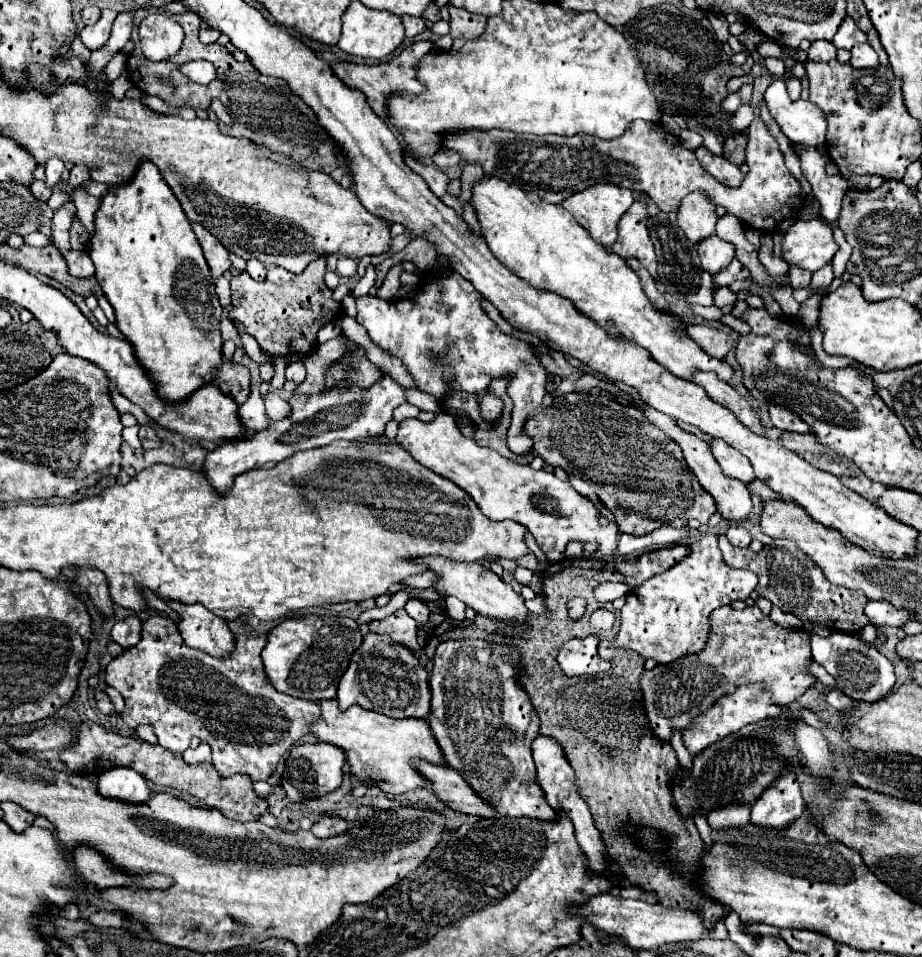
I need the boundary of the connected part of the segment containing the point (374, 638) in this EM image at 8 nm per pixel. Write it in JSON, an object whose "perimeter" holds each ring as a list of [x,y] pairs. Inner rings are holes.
{"perimeter":[[[367,633],[361,647],[351,655],[349,667],[339,679],[337,687],[339,709],[349,709],[351,705],[361,705],[375,713],[383,713],[393,719],[427,719],[431,709],[431,689],[429,689],[429,669],[407,651],[401,643],[391,643],[389,635]]]}

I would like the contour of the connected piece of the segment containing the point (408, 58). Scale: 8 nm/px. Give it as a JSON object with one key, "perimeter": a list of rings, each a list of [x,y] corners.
{"perimeter":[[[417,41],[417,43],[409,45],[409,47],[405,47],[397,57],[393,57],[387,63],[379,63],[379,65],[355,65],[355,63],[341,63],[341,61],[337,61],[337,63],[331,63],[331,69],[333,69],[333,73],[345,85],[349,85],[351,89],[359,89],[361,93],[365,93],[369,107],[379,117],[385,117],[387,115],[387,99],[389,99],[389,95],[393,91],[399,91],[399,89],[407,89],[407,91],[413,91],[413,93],[423,91],[421,83],[415,79],[415,75],[417,75],[417,63],[423,57],[423,53],[427,53],[431,49],[433,49],[433,41]]]}

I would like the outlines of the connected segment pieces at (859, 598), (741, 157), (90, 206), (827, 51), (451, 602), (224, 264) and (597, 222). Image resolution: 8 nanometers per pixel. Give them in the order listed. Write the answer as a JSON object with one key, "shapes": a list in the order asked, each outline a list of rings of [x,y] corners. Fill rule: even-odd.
{"shapes":[[[[725,535],[719,537],[719,549],[723,551],[725,563],[729,567],[743,567],[751,569],[759,577],[759,585],[755,591],[759,597],[769,599],[773,605],[777,605],[783,613],[791,613],[801,621],[813,621],[813,623],[823,623],[829,629],[835,631],[845,631],[845,633],[857,633],[865,625],[869,625],[867,615],[863,613],[867,605],[867,597],[859,589],[847,589],[847,587],[837,587],[827,581],[823,571],[811,563],[803,551],[797,549],[795,543],[787,543],[787,547],[777,547],[777,549],[767,549],[767,551],[751,551],[733,547]]],[[[745,133],[735,135],[733,143],[731,143],[731,139],[727,139],[723,143],[723,157],[727,161],[731,161],[733,165],[741,165],[745,161],[745,147],[747,147],[747,135]]],[[[79,191],[79,195],[75,195],[75,205],[77,205],[79,221],[87,229],[87,235],[91,237],[95,233],[95,213],[99,209],[99,199],[95,199],[85,191]]],[[[815,41],[815,43],[811,43],[811,47],[807,51],[807,59],[815,61],[815,63],[831,61],[831,59],[835,59],[835,53],[837,53],[837,49],[829,41]]],[[[445,597],[445,607],[447,607],[447,615],[453,617],[453,619],[459,619],[463,621],[465,619],[465,605],[455,599],[455,597]]],[[[193,223],[193,231],[197,235],[197,241],[203,249],[203,255],[207,259],[207,265],[213,273],[213,277],[221,277],[229,267],[231,267],[231,261],[229,261],[229,251],[199,223]]],[[[599,183],[595,187],[589,187],[585,191],[579,191],[571,197],[567,197],[561,207],[565,211],[569,211],[575,221],[587,229],[587,233],[599,243],[603,245],[605,249],[611,247],[615,243],[615,227],[617,227],[617,221],[623,217],[623,213],[633,205],[635,201],[635,193],[631,189],[623,189],[623,187],[615,187],[611,183]]]]}

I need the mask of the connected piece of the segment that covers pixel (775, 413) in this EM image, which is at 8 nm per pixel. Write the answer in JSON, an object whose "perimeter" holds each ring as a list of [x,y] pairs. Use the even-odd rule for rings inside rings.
{"perimeter":[[[769,407],[769,417],[771,423],[775,427],[779,427],[781,431],[791,431],[791,433],[809,433],[811,429],[799,421],[799,417],[783,407]]]}

